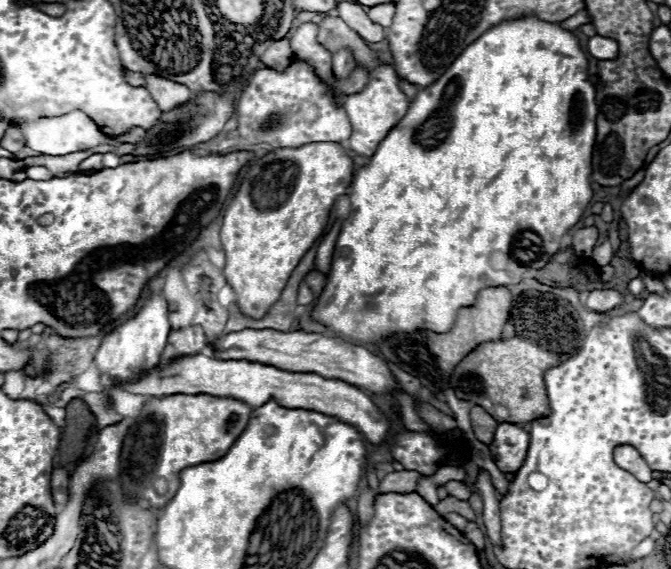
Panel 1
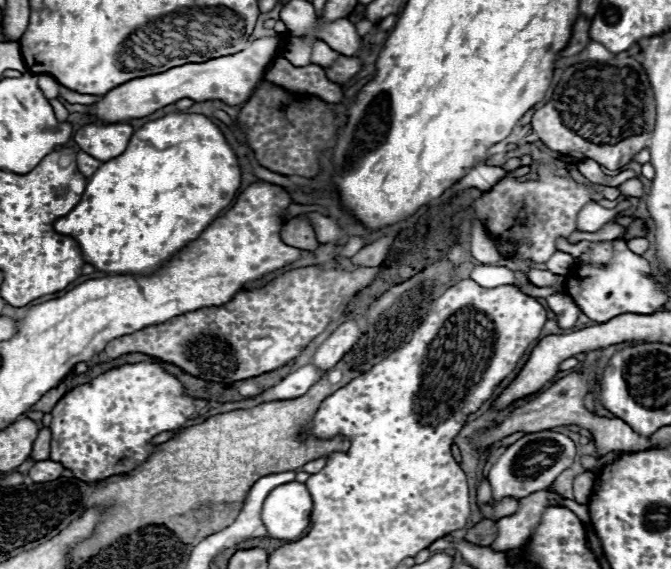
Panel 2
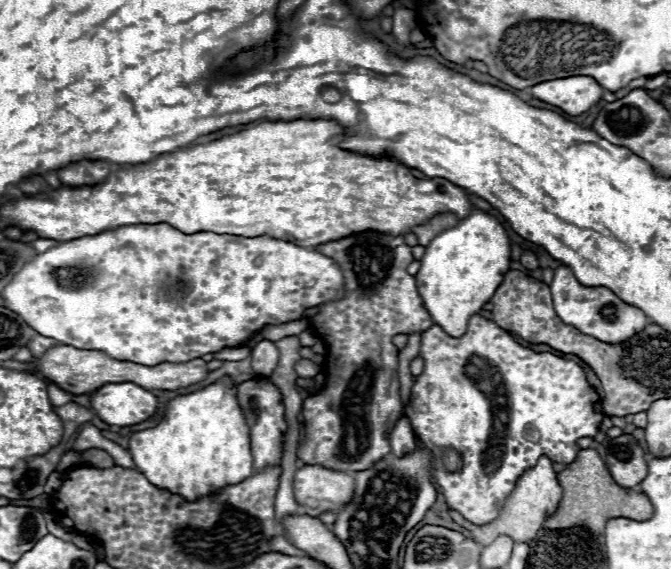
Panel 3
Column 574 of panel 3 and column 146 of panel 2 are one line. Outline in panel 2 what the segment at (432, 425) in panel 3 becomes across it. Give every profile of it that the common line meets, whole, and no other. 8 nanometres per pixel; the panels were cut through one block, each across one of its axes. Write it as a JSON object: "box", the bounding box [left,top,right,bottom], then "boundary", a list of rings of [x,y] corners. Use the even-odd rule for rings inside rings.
{"box":[50,362,194,482],"boundary":[[[140,362],[140,364],[126,364],[120,368],[114,368],[98,378],[94,378],[90,384],[82,384],[74,390],[70,390],[52,410],[52,448],[50,448],[50,460],[64,464],[64,468],[72,470],[72,474],[78,480],[84,482],[96,482],[114,474],[124,474],[134,470],[138,464],[142,464],[156,446],[152,446],[148,440],[152,440],[160,432],[180,430],[182,424],[192,416],[194,402],[184,394],[182,384],[164,372],[158,364]]]}

